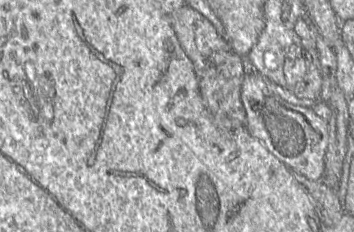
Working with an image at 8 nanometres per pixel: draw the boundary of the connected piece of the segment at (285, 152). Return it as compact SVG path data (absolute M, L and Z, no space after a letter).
M255 70L247 71L241 86L241 101L246 112L246 127L270 153L288 168L314 181L321 181L325 171L325 153L328 144L328 122L320 118L311 107L291 104L270 91L265 78Z

